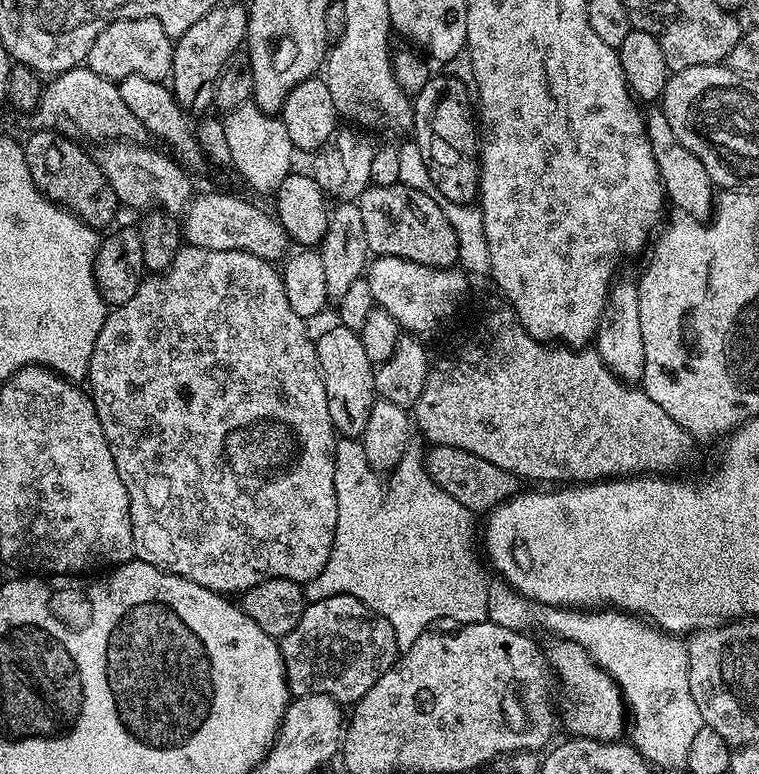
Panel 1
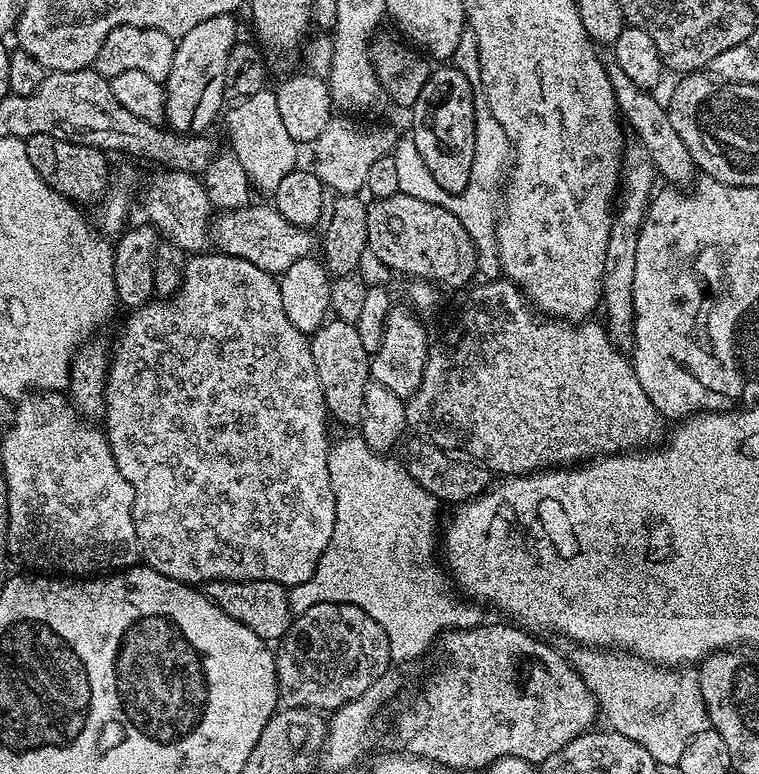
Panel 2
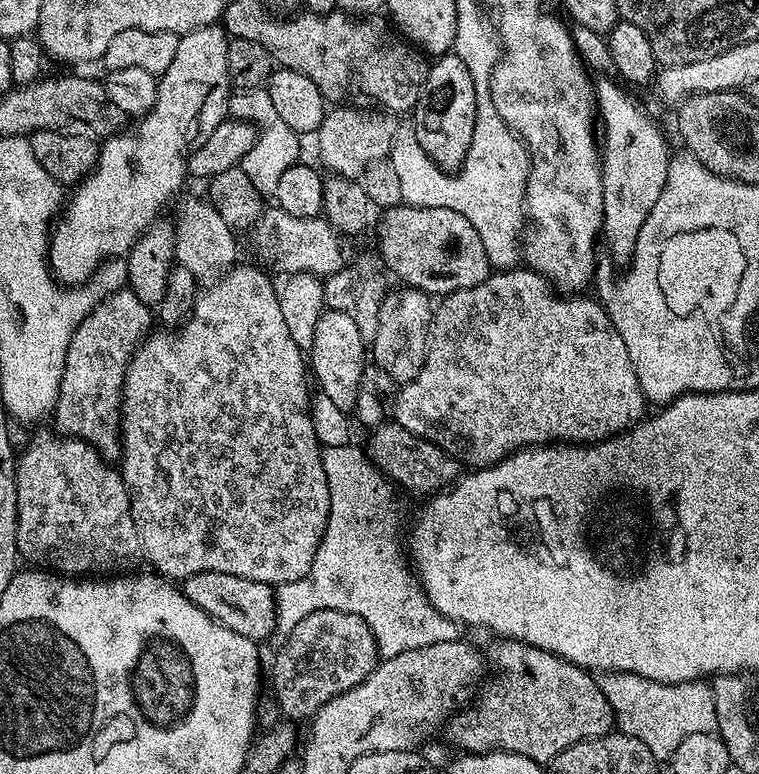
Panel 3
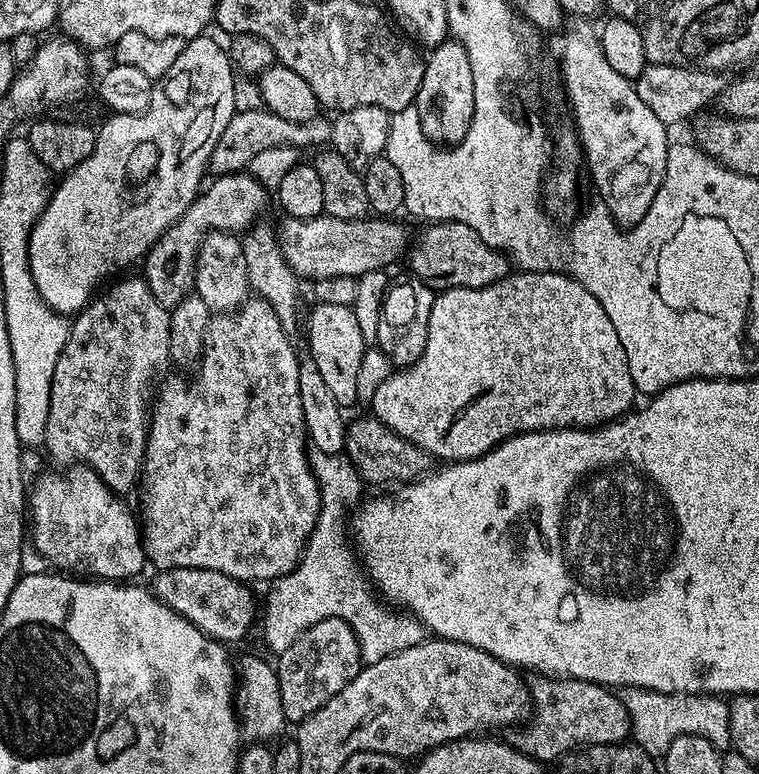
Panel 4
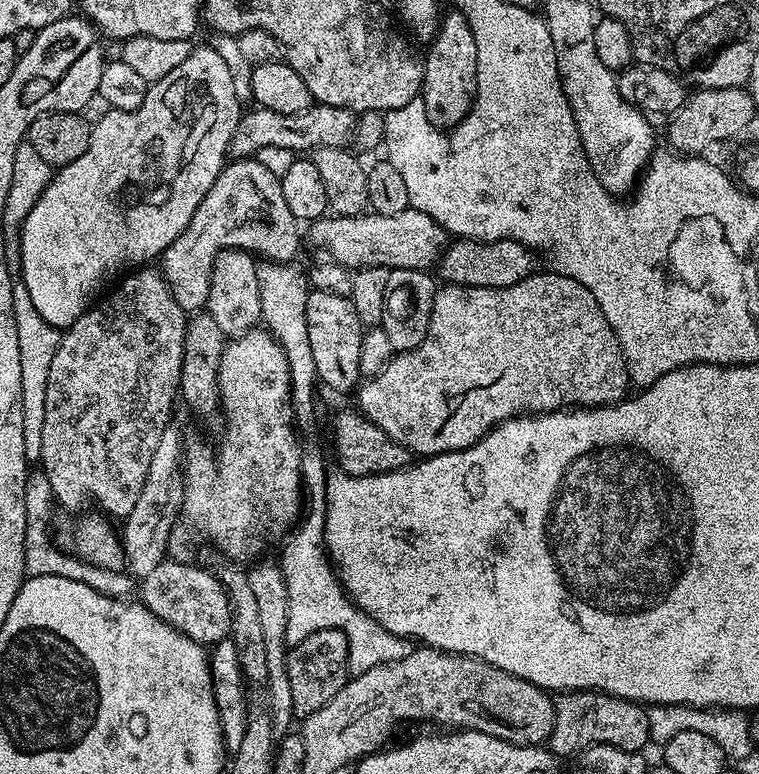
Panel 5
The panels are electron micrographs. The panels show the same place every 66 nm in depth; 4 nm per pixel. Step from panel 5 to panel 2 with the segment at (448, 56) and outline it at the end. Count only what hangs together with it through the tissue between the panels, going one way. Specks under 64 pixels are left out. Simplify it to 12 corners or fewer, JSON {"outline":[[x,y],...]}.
{"outline":[[460,68],[429,71],[410,105],[426,170],[464,192],[476,149],[476,103]]}

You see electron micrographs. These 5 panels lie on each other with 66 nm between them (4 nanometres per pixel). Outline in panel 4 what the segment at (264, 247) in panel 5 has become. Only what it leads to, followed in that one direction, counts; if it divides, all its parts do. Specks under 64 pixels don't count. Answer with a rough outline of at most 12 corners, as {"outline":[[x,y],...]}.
{"outline":[[217,176],[142,261],[158,302],[196,287],[209,232],[247,233],[269,189]]}

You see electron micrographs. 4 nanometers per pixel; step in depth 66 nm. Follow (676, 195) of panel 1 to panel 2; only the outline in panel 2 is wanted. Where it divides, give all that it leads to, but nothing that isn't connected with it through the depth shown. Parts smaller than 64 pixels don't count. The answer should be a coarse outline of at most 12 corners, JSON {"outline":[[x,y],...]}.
{"outline":[[600,52],[616,107],[669,185],[698,169],[667,107]]}

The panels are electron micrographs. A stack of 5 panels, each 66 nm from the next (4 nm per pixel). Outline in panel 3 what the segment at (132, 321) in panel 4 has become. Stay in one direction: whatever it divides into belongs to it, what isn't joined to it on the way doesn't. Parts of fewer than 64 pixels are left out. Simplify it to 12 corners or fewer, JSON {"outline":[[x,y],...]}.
{"outline":[[125,286],[74,330],[54,413],[121,459],[128,364],[154,312]]}

